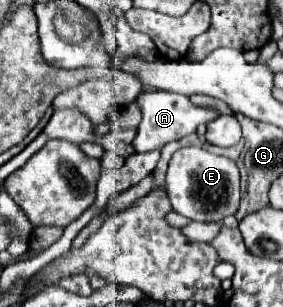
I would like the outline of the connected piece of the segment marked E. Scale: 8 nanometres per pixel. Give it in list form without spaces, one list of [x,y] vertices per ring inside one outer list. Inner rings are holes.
[[[189,146],[179,148],[167,168],[165,190],[171,208],[195,222],[223,222],[223,218],[239,210],[241,188],[239,188],[239,168],[233,160],[225,156],[211,154],[203,148]]]

